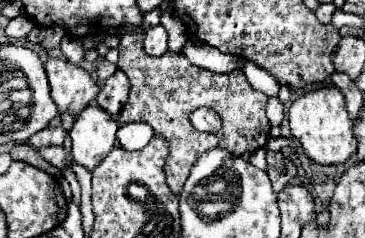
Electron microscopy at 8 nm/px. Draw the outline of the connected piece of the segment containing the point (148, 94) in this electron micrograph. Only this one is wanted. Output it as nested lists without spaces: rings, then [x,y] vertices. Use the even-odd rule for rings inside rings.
[[[139,27],[139,31],[125,31],[119,41],[119,63],[117,67],[125,71],[131,83],[129,99],[121,113],[117,115],[119,125],[141,121],[149,123],[155,133],[163,135],[169,145],[171,153],[165,163],[165,175],[169,189],[179,195],[183,189],[183,183],[189,177],[189,169],[193,167],[193,161],[197,161],[197,155],[205,153],[205,149],[223,147],[233,155],[253,153],[267,145],[269,141],[269,121],[265,117],[265,103],[267,95],[261,91],[255,91],[241,69],[235,69],[231,73],[211,73],[207,69],[191,65],[185,55],[172,53],[169,50],[161,57],[151,57],[143,49],[145,29]],[[199,107],[211,107],[219,113],[223,127],[219,133],[199,133],[189,117]]]

